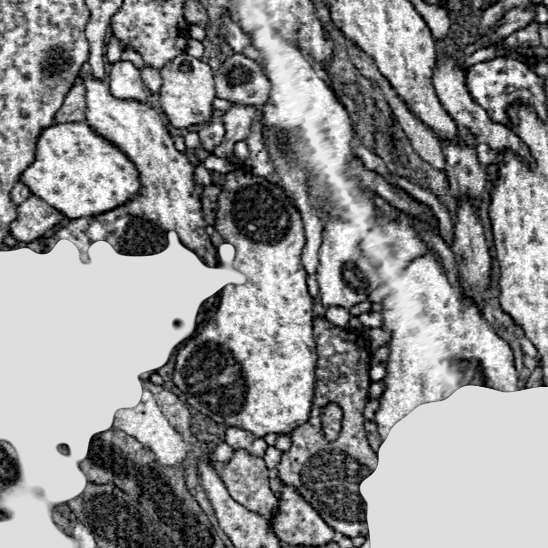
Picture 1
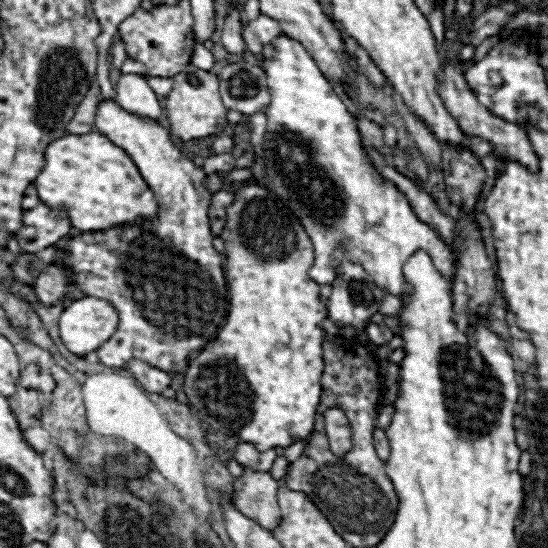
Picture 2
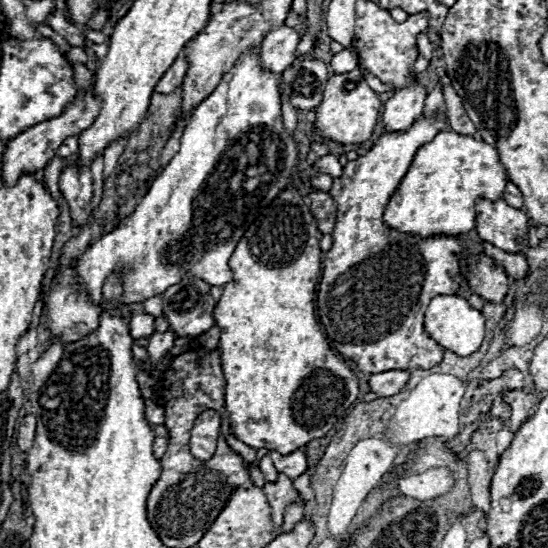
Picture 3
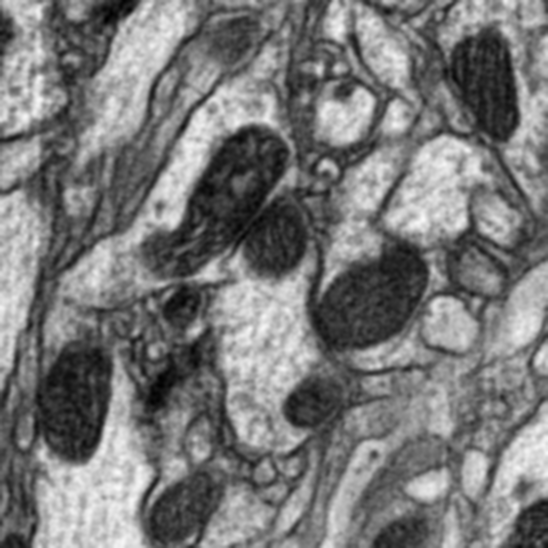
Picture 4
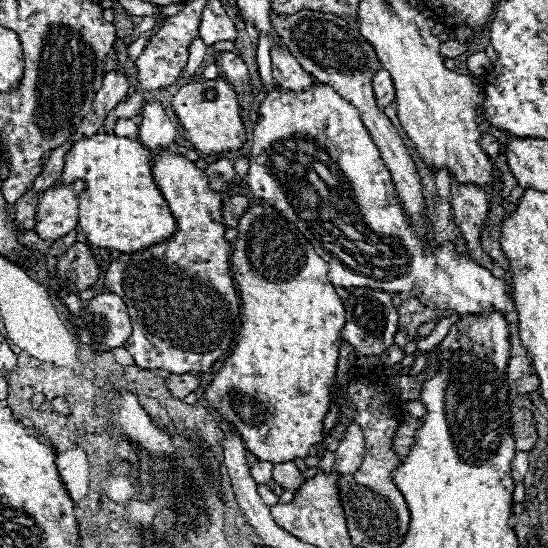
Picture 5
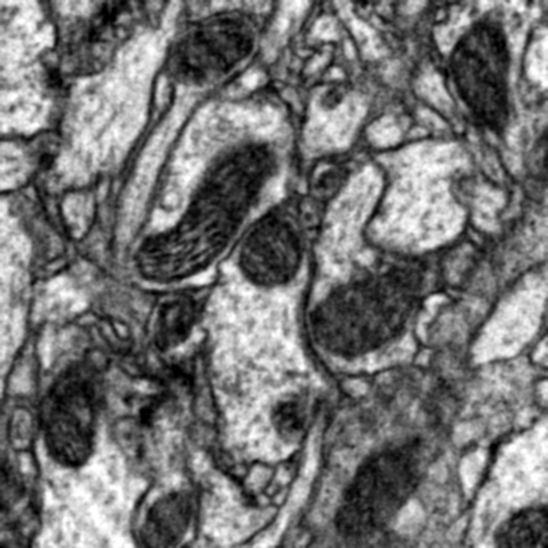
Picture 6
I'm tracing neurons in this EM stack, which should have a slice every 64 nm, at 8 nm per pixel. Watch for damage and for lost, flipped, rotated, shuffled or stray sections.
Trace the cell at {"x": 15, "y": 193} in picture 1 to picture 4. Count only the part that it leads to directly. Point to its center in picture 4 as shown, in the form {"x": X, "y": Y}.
{"x": 506, "y": 186}

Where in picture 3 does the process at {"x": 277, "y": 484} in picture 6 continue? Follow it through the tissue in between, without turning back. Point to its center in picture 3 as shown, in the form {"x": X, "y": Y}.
{"x": 295, "y": 464}

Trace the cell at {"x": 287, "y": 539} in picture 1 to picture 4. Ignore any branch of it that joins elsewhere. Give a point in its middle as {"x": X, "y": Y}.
{"x": 240, "y": 518}

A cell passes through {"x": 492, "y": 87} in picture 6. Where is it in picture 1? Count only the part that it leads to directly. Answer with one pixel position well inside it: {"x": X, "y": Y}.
{"x": 38, "y": 45}

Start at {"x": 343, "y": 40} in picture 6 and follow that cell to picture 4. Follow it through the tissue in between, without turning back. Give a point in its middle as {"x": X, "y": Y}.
{"x": 362, "y": 74}

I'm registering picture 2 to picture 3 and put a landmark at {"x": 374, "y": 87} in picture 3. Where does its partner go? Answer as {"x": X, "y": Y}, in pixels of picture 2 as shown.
{"x": 173, "y": 87}

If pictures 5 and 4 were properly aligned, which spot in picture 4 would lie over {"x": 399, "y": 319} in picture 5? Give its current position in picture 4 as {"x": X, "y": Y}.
{"x": 148, "y": 319}

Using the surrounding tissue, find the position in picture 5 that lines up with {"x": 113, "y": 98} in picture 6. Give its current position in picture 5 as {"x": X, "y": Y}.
{"x": 434, "y": 98}

